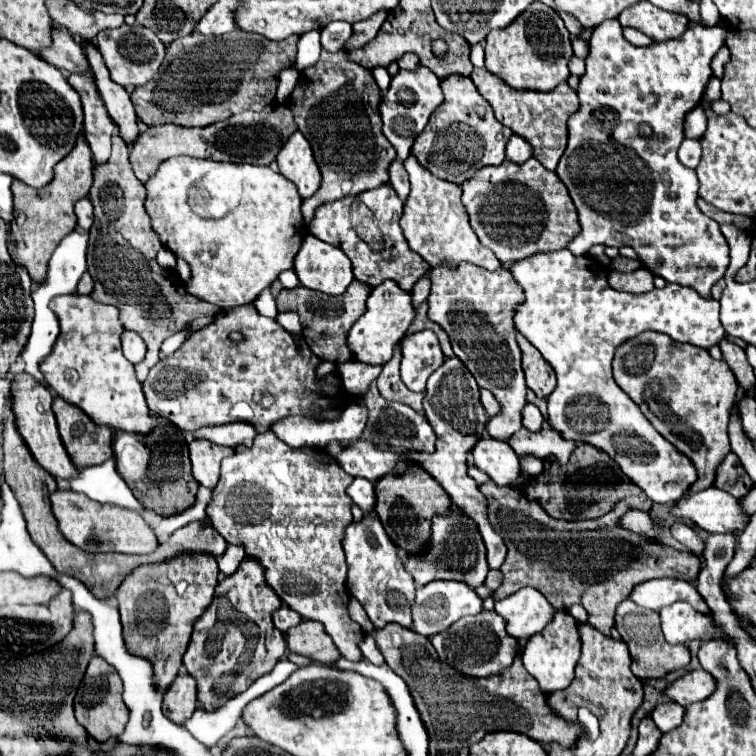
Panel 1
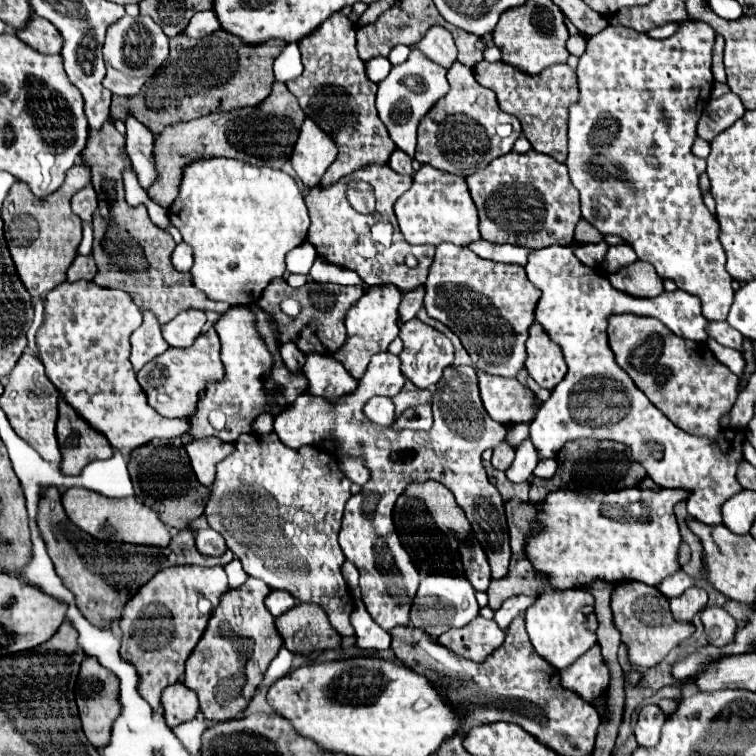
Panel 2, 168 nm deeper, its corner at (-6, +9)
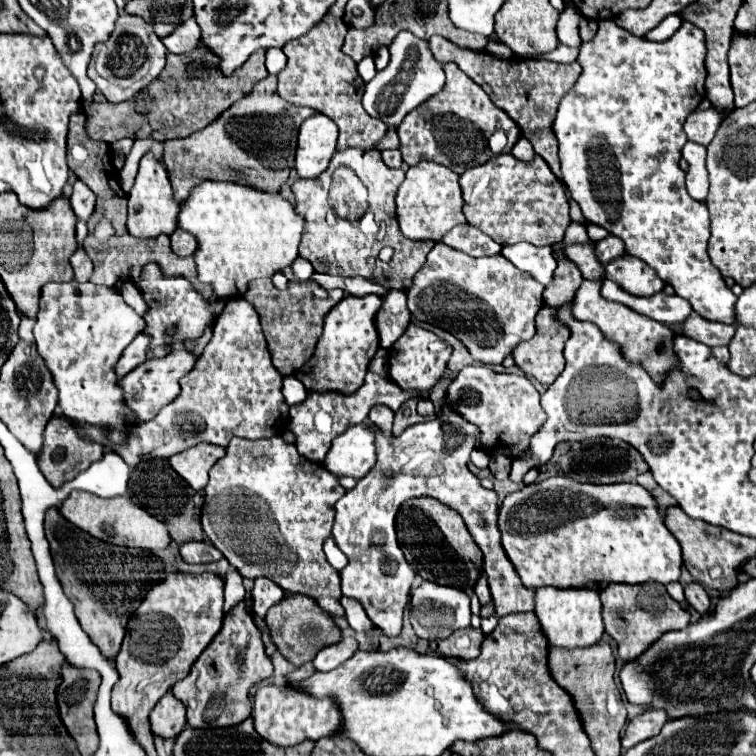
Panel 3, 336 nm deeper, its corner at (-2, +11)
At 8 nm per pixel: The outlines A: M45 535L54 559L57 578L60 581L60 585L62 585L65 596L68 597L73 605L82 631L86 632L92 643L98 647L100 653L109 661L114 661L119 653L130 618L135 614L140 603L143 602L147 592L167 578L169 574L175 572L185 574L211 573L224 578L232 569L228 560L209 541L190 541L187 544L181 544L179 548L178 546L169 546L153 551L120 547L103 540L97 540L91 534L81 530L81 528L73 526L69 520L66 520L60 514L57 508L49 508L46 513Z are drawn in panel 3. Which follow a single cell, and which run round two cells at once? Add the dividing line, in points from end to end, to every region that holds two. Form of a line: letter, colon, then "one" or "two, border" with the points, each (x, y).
A: two, border (179, 548), (178, 553), (180, 557), (188, 563), (206, 563), (223, 557)

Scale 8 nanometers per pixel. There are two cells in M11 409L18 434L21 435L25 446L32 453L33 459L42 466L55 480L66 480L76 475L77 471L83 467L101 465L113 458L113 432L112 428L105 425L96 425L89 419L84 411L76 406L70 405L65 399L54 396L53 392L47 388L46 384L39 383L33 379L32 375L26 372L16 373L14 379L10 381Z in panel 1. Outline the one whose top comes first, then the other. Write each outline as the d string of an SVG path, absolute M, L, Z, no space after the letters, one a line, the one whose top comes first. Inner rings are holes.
M26 372L16 373L14 379L10 381L9 387L15 427L36 463L48 471L49 475L55 477L55 480L66 480L76 475L79 469L74 467L59 437L58 426L52 410L53 392L47 388L46 384L39 383Z
M54 396L52 410L58 426L59 437L62 445L66 449L70 460L77 469L90 467L92 465L101 465L113 458L113 432L112 428L105 425L96 425L89 419L84 411L76 406L70 405L65 399Z

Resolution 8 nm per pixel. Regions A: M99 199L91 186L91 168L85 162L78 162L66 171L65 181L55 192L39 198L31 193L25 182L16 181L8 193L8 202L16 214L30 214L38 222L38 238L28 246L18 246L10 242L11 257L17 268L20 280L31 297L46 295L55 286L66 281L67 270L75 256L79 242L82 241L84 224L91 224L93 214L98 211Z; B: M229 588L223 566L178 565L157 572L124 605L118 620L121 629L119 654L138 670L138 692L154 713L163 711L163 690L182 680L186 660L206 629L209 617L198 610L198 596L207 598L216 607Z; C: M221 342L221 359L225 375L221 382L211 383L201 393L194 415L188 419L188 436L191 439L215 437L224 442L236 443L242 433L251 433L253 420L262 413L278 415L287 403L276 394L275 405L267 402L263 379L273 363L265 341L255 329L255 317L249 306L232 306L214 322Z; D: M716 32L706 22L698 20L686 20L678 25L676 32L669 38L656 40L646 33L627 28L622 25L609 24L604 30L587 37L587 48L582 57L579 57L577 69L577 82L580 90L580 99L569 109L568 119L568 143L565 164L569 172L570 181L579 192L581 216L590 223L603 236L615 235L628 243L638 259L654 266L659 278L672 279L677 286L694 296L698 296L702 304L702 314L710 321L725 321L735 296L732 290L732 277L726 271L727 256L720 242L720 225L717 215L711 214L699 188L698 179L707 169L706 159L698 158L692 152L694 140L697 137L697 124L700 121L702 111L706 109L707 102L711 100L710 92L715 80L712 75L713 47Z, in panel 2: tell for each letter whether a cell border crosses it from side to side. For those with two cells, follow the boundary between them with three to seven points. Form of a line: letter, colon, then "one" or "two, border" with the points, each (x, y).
A: two, border (90, 185), (82, 187), (70, 199), (70, 208), (84, 223)
B: one
C: one
D: one

